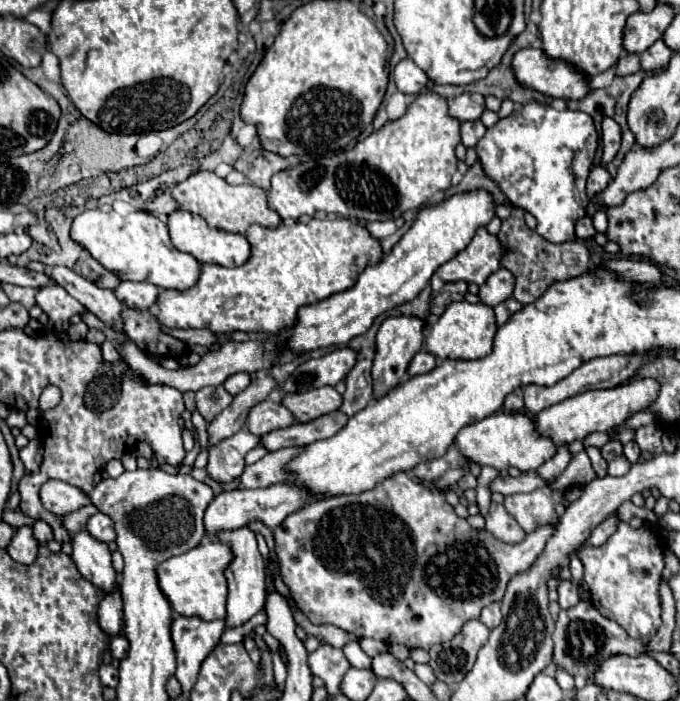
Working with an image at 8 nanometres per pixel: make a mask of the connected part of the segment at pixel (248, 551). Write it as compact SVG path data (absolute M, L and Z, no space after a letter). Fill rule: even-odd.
M248 526L236 528L236 530L220 530L216 534L220 542L224 542L232 550L232 562L226 566L224 576L228 580L228 616L226 616L226 626L240 626L242 622L250 620L256 612L264 608L266 600L266 572L264 572L264 558L258 550L256 536Z

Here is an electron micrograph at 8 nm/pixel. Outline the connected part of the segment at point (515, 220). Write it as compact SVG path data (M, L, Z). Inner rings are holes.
M512 208L512 214L502 222L498 240L502 242L502 246L506 250L504 258L502 258L502 266L508 268L516 278L512 296L522 304L536 302L548 290L548 286L552 286L554 282L564 282L564 280L570 280L570 278L576 278L576 276L588 272L590 256L588 256L586 246L580 240L562 242L562 244L548 242L538 232L534 232L526 226L522 208ZM564 256L566 256L566 262L564 262Z

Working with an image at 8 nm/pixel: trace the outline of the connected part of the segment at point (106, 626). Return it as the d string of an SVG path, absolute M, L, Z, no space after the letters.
M118 590L102 598L98 606L98 624L110 638L124 634L124 612Z

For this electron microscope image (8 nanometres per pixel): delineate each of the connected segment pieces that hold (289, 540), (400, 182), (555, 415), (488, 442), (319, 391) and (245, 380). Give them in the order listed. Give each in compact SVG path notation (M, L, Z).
M398 472L390 478L386 478L384 482L378 482L372 490L366 490L366 492L360 492L360 494L340 494L340 496L322 498L322 500L306 506L304 510L298 510L298 512L290 514L282 524L278 524L274 528L274 540L276 540L276 554L278 554L278 560L280 560L282 582L290 588L292 598L296 600L298 608L308 616L308 620L312 624L318 624L318 626L334 624L334 626L338 626L346 632L354 632L358 638L368 636L368 638L382 640L386 644L404 644L408 650L414 650L414 648L430 650L430 646L434 646L434 644L452 640L468 620L474 620L474 618L480 616L480 610L484 606L488 606L492 602L500 602L506 594L508 580L512 580L514 576L518 576L522 572L528 572L532 568L532 564L544 552L544 546L546 546L548 538L552 538L554 532L556 532L556 522L538 526L534 532L526 534L526 538L520 544L500 542L488 530L476 530L464 518L458 518L454 514L454 508L444 500L444 494L440 490L432 492L432 490L424 488L422 484L412 482L406 472Z
M436 92L420 94L408 106L402 118L386 122L380 130L372 132L352 150L344 152L338 150L336 154L322 156L318 160L308 160L294 168L274 174L268 194L268 206L276 210L282 218L294 218L294 220L298 220L304 214L314 216L318 210L326 214L340 214L358 222L396 220L406 210L424 206L440 192L450 188L450 180L452 174L456 172L456 162L458 162L454 154L458 142L460 142L460 122L456 122L456 118L448 114L448 100Z
M638 378L638 380L630 380L626 384L608 388L608 390L590 390L578 396L572 396L564 402L558 402L542 412L536 414L536 428L540 434L550 436L554 440L554 444L570 444L578 438L584 438L592 432L606 432L616 428L618 424L626 422L632 414L646 410L658 396L660 392L660 382L656 382L654 378Z
M496 412L486 416L480 422L464 426L456 436L456 446L460 452L480 466L492 466L496 470L504 470L510 466L516 466L520 472L536 470L546 460L550 460L556 454L556 446L548 442L548 438L540 438L536 430L532 430L532 418L524 412Z
M332 386L312 388L306 392L284 394L280 400L296 418L296 422L310 422L340 408L342 396Z
M238 372L238 374L232 374L232 376L224 382L224 388L226 388L232 396L236 396L236 394L240 394L248 384L250 384L250 374Z

